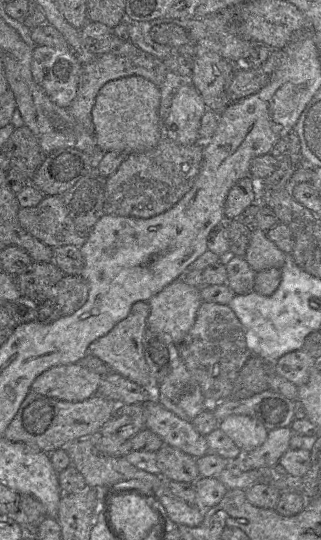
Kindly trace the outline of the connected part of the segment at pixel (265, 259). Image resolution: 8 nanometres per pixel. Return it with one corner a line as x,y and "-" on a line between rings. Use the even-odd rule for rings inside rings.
252,228
252,236
244,258
257,273
269,268
282,269
286,254
267,237
266,232

